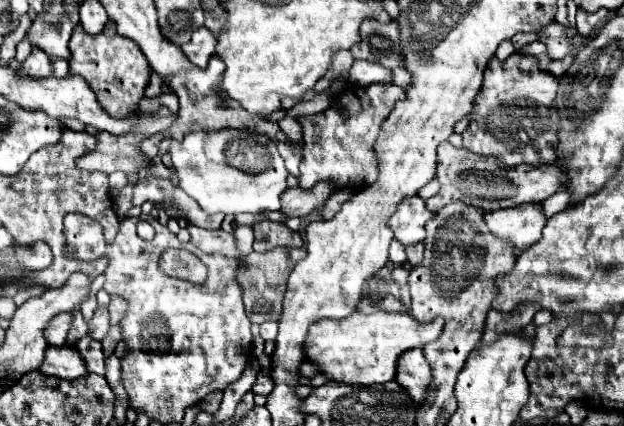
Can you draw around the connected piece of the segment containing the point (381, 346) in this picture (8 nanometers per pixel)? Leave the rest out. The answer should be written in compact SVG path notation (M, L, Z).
M352 313L344 319L320 319L310 325L304 341L304 353L306 359L328 377L328 381L348 385L386 383L394 379L396 359L400 353L434 341L440 335L440 329L442 321L420 323L408 313Z

